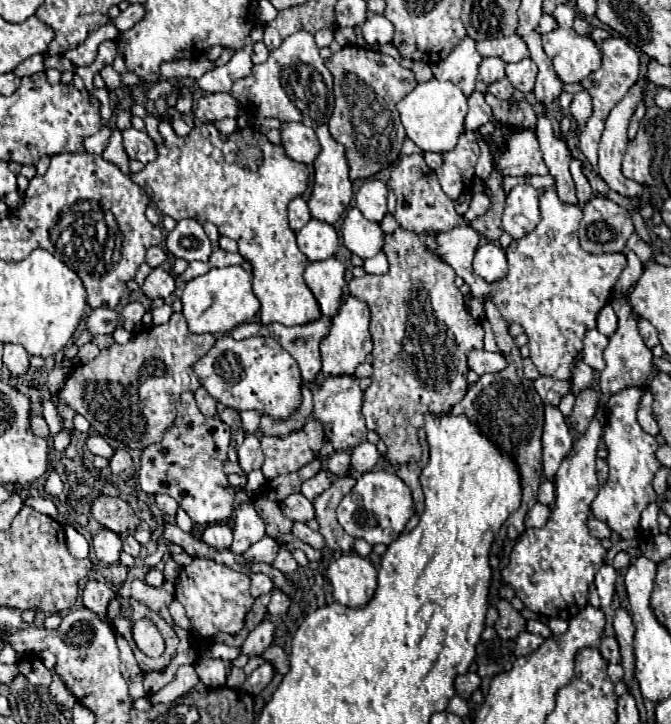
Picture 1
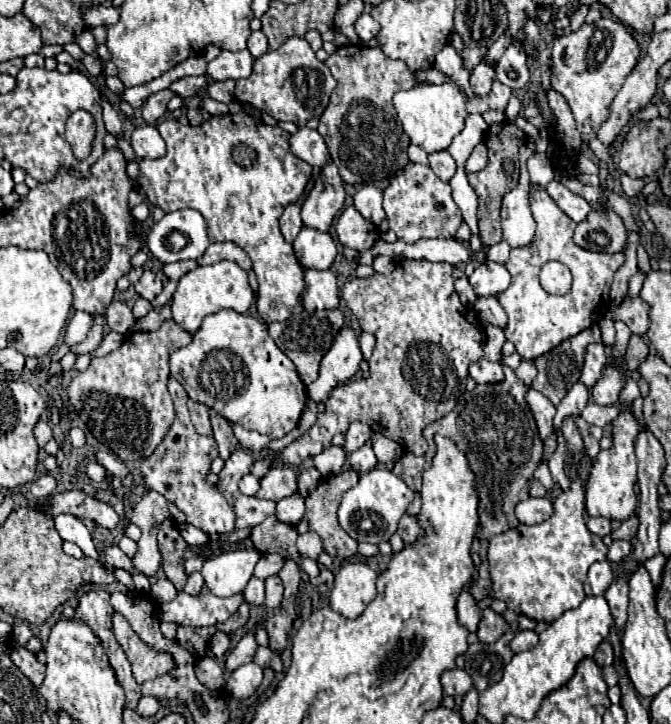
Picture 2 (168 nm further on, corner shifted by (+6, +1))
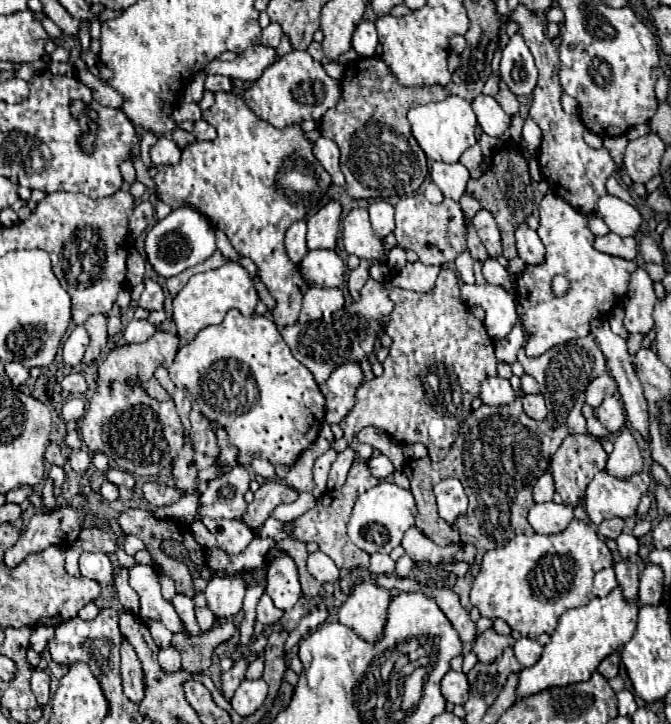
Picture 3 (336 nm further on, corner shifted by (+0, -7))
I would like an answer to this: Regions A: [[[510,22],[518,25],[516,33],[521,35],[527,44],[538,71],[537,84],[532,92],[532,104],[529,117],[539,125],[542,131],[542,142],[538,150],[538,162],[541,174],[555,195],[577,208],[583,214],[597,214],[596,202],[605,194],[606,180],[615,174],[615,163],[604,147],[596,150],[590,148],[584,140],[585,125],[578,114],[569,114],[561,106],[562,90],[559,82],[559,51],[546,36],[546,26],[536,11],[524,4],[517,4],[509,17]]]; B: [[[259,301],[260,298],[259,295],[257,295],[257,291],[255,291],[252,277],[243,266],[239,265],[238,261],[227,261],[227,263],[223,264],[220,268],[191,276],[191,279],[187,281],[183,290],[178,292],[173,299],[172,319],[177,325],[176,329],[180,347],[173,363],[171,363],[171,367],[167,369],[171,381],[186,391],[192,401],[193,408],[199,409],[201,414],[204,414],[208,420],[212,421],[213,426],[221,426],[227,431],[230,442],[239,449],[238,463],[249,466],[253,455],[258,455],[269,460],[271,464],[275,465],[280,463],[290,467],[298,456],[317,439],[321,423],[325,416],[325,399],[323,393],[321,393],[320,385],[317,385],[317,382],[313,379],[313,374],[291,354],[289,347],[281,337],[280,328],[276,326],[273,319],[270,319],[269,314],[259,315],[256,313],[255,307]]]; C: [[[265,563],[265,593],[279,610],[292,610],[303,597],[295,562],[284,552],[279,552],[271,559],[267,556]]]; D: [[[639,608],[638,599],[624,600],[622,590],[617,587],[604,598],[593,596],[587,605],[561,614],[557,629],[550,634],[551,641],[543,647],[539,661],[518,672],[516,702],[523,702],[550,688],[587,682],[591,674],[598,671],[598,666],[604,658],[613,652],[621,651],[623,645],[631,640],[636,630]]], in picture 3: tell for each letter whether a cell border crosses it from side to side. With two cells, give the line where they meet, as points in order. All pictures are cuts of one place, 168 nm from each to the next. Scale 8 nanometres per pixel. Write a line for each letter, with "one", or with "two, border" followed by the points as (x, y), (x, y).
A: one
B: two, border (255, 313), (244, 315), (232, 308), (219, 323), (207, 325), (187, 343), (180, 345)
C: one
D: one

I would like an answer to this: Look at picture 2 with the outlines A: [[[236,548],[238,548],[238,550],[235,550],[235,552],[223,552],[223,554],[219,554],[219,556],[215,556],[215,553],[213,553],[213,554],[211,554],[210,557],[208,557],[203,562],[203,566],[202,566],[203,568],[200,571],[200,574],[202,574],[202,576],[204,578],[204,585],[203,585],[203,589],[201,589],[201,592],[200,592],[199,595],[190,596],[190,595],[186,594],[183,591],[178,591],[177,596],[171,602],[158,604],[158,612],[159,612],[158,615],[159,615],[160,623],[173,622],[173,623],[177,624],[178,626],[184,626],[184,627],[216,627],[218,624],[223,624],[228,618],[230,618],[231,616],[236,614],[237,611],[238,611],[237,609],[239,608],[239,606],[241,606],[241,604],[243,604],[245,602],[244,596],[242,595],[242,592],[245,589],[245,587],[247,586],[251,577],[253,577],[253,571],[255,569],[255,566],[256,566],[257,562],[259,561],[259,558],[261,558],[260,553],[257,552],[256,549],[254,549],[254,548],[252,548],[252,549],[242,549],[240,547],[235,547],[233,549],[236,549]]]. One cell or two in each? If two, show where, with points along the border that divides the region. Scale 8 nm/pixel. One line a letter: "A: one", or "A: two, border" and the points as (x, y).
A: two, border (203, 585), (213, 594), (221, 597), (236, 593), (241, 594)

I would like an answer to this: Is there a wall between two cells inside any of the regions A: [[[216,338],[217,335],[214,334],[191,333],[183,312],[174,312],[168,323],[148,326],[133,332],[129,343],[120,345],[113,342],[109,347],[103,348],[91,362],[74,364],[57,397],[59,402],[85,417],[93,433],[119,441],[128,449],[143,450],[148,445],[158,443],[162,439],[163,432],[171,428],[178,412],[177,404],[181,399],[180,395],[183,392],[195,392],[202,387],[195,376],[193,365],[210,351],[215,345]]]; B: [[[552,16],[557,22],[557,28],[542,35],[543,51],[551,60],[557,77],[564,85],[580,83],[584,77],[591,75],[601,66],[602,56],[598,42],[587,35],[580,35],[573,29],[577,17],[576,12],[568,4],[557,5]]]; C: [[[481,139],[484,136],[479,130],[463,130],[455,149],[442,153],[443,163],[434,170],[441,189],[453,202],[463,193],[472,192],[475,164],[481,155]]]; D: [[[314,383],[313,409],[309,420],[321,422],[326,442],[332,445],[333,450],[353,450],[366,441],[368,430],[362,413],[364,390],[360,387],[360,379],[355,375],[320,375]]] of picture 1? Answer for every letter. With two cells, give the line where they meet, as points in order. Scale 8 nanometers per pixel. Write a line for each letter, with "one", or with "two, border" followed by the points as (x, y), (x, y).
A: one
B: one
C: one
D: one

